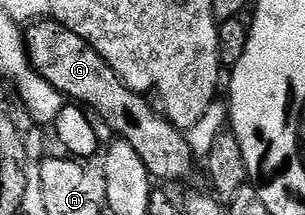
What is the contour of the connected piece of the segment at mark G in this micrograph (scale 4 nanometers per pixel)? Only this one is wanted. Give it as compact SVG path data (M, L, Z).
M44 17L32 22L26 28L25 42L27 56L35 72L42 79L49 81L68 100L82 105L92 116L105 121L115 131L118 138L129 141L129 145L133 145L133 149L137 149L137 155L145 161L152 180L183 179L190 173L191 166L197 163L197 159L191 154L191 147L187 144L184 132L175 127L170 119L158 115L151 108L146 94L125 86L121 77L117 77L117 73L113 73L113 69L107 64L105 57L101 57L101 53L97 53L97 49L93 49L93 45L89 45L81 37L77 37L77 33L73 33L73 29L61 25L54 17Z

